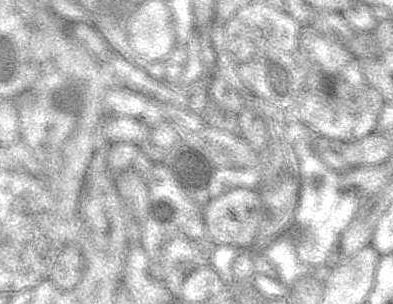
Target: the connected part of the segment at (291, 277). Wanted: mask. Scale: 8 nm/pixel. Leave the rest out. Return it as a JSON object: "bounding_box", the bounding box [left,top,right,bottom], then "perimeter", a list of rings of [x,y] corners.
{"bounding_box":[262,232,332,287],"perimeter":[[[284,232],[262,250],[262,254],[268,259],[277,271],[280,280],[292,287],[297,279],[303,276],[311,276],[320,281],[325,281],[332,268],[324,265],[311,266],[300,261],[297,255],[297,238],[294,239]]]}

